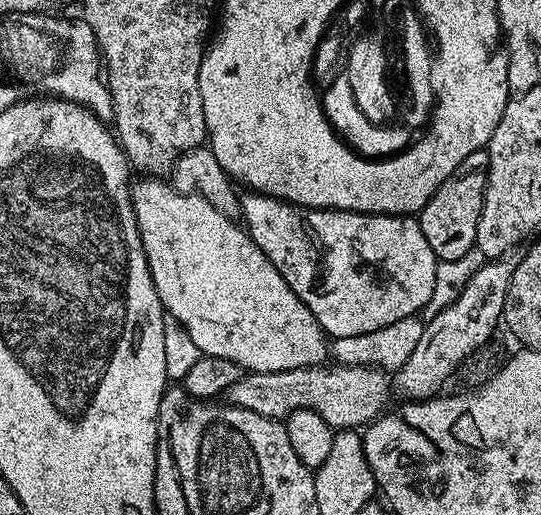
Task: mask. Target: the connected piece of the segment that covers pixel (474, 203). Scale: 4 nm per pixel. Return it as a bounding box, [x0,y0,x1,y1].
[421,149,489,261]

